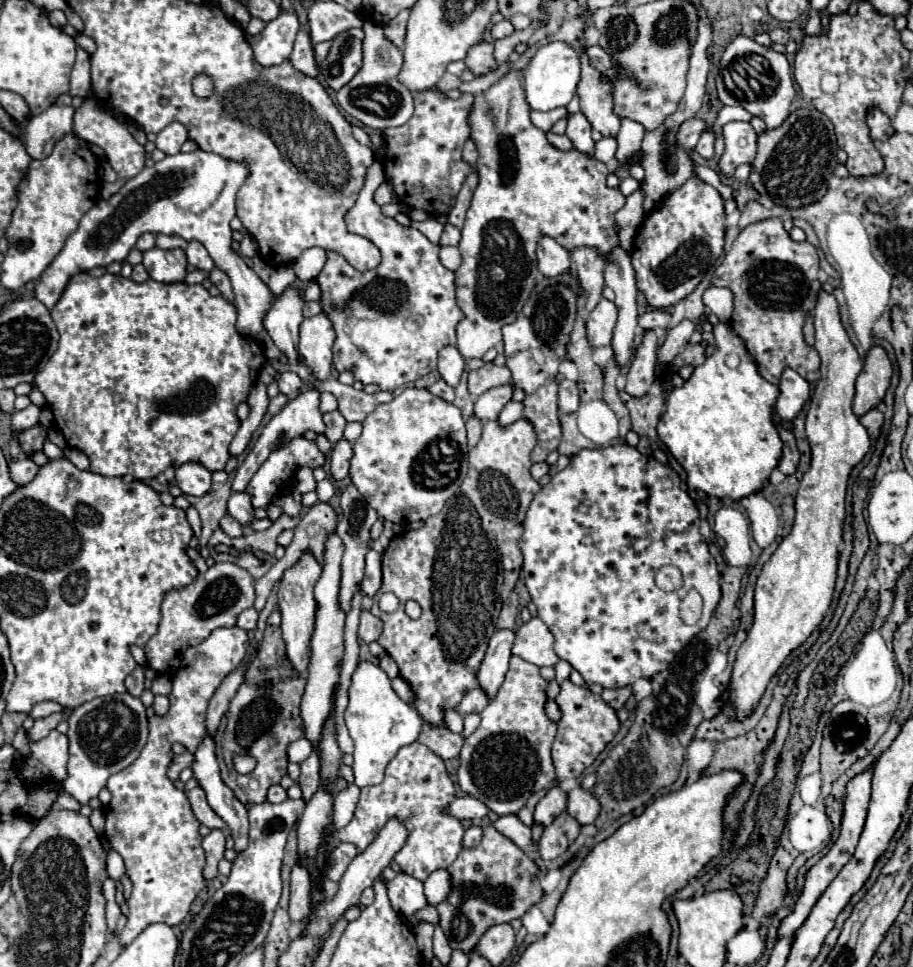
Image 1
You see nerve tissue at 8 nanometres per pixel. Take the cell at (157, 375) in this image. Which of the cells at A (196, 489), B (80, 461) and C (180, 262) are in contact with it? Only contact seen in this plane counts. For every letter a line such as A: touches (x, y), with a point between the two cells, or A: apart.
A: touches (195, 462)
B: touches (81, 452)
C: touches (165, 282)

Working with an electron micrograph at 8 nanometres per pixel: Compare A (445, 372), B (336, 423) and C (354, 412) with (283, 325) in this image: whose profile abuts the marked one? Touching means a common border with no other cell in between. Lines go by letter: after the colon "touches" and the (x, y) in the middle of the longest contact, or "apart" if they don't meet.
A: apart
B: apart
C: touches (295, 363)

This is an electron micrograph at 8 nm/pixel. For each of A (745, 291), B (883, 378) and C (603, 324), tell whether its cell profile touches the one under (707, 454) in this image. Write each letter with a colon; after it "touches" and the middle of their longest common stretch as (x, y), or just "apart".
A: touches (751, 356)
B: apart
C: apart

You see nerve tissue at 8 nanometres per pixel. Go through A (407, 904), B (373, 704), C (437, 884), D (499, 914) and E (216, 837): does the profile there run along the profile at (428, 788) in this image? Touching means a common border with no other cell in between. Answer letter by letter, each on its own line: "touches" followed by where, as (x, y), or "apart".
A: touches (412, 876)
B: touches (387, 765)
C: touches (434, 872)
D: touches (455, 858)
E: apart

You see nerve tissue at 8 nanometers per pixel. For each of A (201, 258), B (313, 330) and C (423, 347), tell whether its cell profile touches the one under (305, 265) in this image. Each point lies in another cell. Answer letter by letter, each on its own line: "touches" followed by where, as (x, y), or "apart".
A: apart
B: apart
C: touches (323, 265)

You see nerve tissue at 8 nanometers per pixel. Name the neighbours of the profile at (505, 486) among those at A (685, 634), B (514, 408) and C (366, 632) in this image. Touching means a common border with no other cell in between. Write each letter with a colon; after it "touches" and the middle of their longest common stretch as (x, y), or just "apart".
A: touches (522, 530)
B: touches (508, 424)
C: touches (381, 622)

